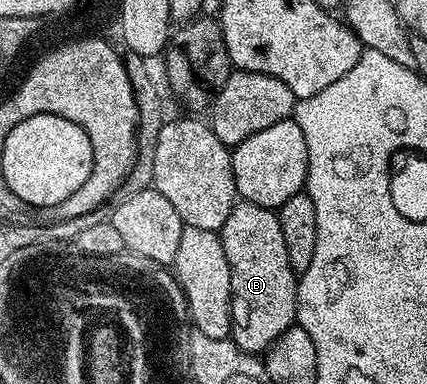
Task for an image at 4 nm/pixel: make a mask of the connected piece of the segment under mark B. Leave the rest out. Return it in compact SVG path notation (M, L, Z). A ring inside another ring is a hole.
M239 201L218 232L231 274L229 338L243 351L266 352L296 322L297 272L289 265L281 221L270 207Z

